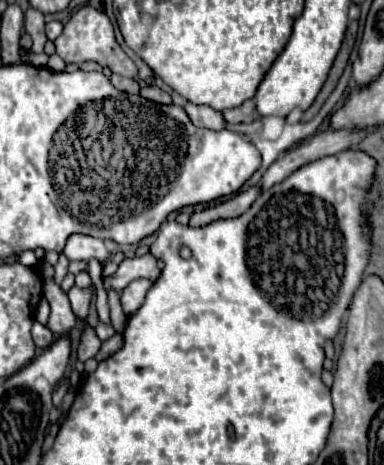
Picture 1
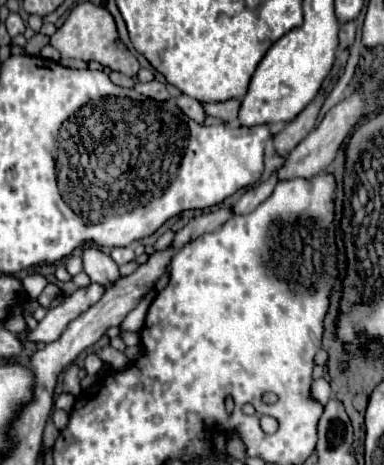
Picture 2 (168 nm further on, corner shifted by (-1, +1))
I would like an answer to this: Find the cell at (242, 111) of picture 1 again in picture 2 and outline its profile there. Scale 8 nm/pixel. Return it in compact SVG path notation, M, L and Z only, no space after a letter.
M229 99L229 101L223 101L223 103L207 103L205 111L211 117L217 117L225 123L235 123L237 115L239 115L239 107L241 107L241 103L237 99Z

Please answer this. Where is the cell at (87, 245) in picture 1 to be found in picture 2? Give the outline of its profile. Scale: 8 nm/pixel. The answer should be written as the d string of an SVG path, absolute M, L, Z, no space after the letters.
M83 247L81 259L83 259L83 271L91 277L91 281L109 283L107 287L111 287L119 279L119 269L115 261L99 247Z

